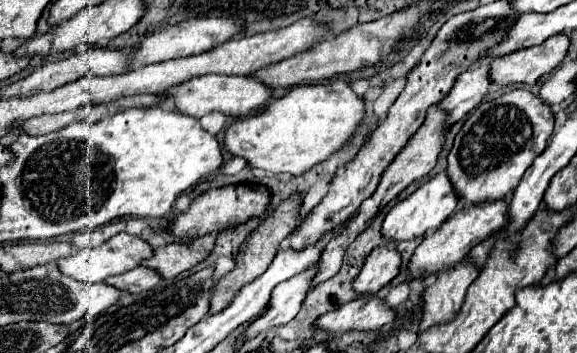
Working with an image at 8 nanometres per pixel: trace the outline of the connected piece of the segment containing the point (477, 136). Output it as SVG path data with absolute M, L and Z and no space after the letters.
M525 88L481 102L479 108L465 118L447 156L447 176L463 206L509 198L527 168L545 150L553 134L553 122L551 108Z

